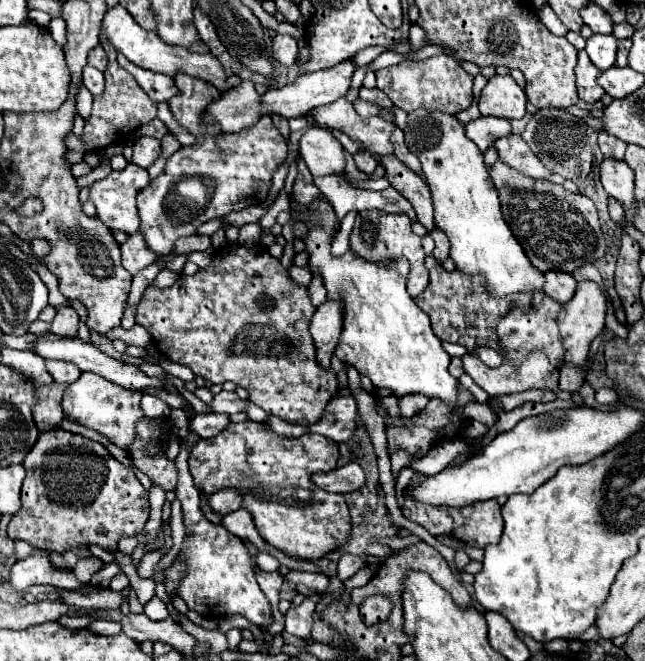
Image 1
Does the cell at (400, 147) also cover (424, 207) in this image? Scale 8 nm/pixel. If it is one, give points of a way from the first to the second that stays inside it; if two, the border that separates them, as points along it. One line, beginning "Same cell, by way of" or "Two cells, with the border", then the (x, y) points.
Two cells, with the border (393, 156), (396, 156), (416, 175), (424, 178)

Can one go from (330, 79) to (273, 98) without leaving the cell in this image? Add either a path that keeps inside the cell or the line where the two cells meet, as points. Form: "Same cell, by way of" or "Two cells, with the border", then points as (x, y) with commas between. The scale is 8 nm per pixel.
Same cell, by way of (301, 90)

